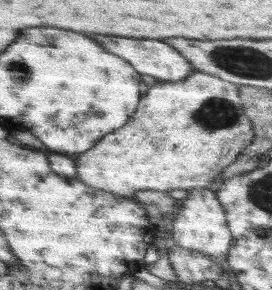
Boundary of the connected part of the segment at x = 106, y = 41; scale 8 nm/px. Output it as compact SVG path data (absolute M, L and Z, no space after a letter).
M95 35L95 39L107 51L113 51L115 55L121 55L125 61L129 61L135 71L157 77L157 81L181 81L196 71L181 52L155 39L115 39L111 35Z

